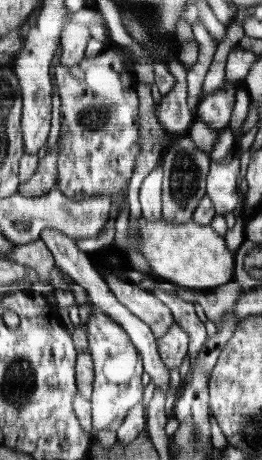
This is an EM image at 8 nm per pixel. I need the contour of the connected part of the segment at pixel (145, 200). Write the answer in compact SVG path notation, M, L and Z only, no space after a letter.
M155 168L145 177L140 191L140 207L142 217L149 222L162 220L162 168Z

